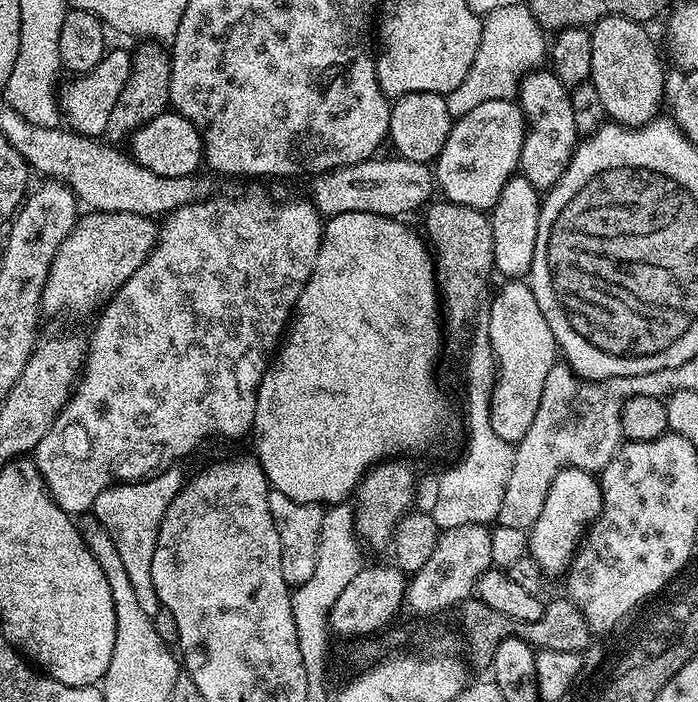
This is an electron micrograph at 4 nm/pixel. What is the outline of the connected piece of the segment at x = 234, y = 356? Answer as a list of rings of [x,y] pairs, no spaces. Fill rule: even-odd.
[[[216,194],[207,200],[200,200],[197,204],[182,206],[163,217],[158,228],[156,245],[152,247],[146,262],[142,262],[142,266],[138,266],[138,270],[130,274],[128,281],[107,301],[99,313],[101,316],[96,322],[96,329],[93,330],[92,337],[89,335],[86,340],[86,355],[80,379],[66,406],[54,418],[50,430],[46,430],[46,438],[42,438],[42,442],[38,442],[36,447],[36,469],[44,479],[52,501],[63,512],[87,513],[98,494],[102,494],[102,490],[121,482],[139,482],[159,473],[163,464],[190,455],[195,448],[202,447],[207,440],[212,440],[215,436],[221,436],[224,440],[236,440],[239,436],[247,437],[251,433],[258,386],[268,372],[268,365],[277,355],[278,345],[289,327],[290,317],[318,258],[322,217],[316,211],[315,204],[304,200],[272,201],[268,196]]]

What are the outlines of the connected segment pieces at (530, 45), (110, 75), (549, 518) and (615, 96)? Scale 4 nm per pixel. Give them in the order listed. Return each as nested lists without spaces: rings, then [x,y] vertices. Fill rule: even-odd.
[[[527,3],[514,6],[498,6],[498,10],[483,13],[482,42],[478,42],[478,54],[470,66],[470,74],[462,78],[458,90],[447,93],[448,109],[453,118],[470,114],[482,102],[516,100],[520,83],[530,72],[537,71],[546,60],[546,33],[540,27]]]
[[[116,48],[113,52],[112,49],[105,51],[104,60],[98,62],[94,70],[73,75],[59,85],[58,99],[63,123],[81,136],[103,137],[106,122],[110,122],[110,110],[114,110],[114,102],[118,102],[118,94],[122,94],[130,77],[132,77],[132,52],[124,48]]]
[[[568,468],[556,474],[542,507],[542,514],[539,514],[538,520],[526,536],[530,559],[537,564],[545,577],[563,577],[567,573],[589,527],[600,519],[601,510],[602,490],[599,479],[593,473]]]
[[[604,16],[590,28],[590,82],[598,92],[605,117],[626,128],[649,124],[661,115],[660,107],[666,104],[664,64],[651,34],[644,28],[641,21],[625,16]]]

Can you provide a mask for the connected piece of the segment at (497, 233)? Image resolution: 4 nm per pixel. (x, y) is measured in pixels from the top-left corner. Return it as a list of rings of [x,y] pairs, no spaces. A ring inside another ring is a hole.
[[[519,174],[512,176],[502,188],[498,202],[490,210],[494,234],[494,268],[504,278],[524,278],[532,271],[534,246],[538,242],[538,218],[540,217],[541,193]]]

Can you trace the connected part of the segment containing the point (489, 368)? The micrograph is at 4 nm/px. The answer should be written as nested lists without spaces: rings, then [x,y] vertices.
[[[480,330],[472,340],[464,370],[464,384],[464,400],[468,403],[468,446],[464,450],[464,458],[449,472],[441,474],[436,484],[436,497],[430,507],[436,527],[441,530],[491,525],[499,514],[511,467],[515,464],[515,447],[498,438],[490,422],[492,391],[496,385],[496,359],[487,331]]]

